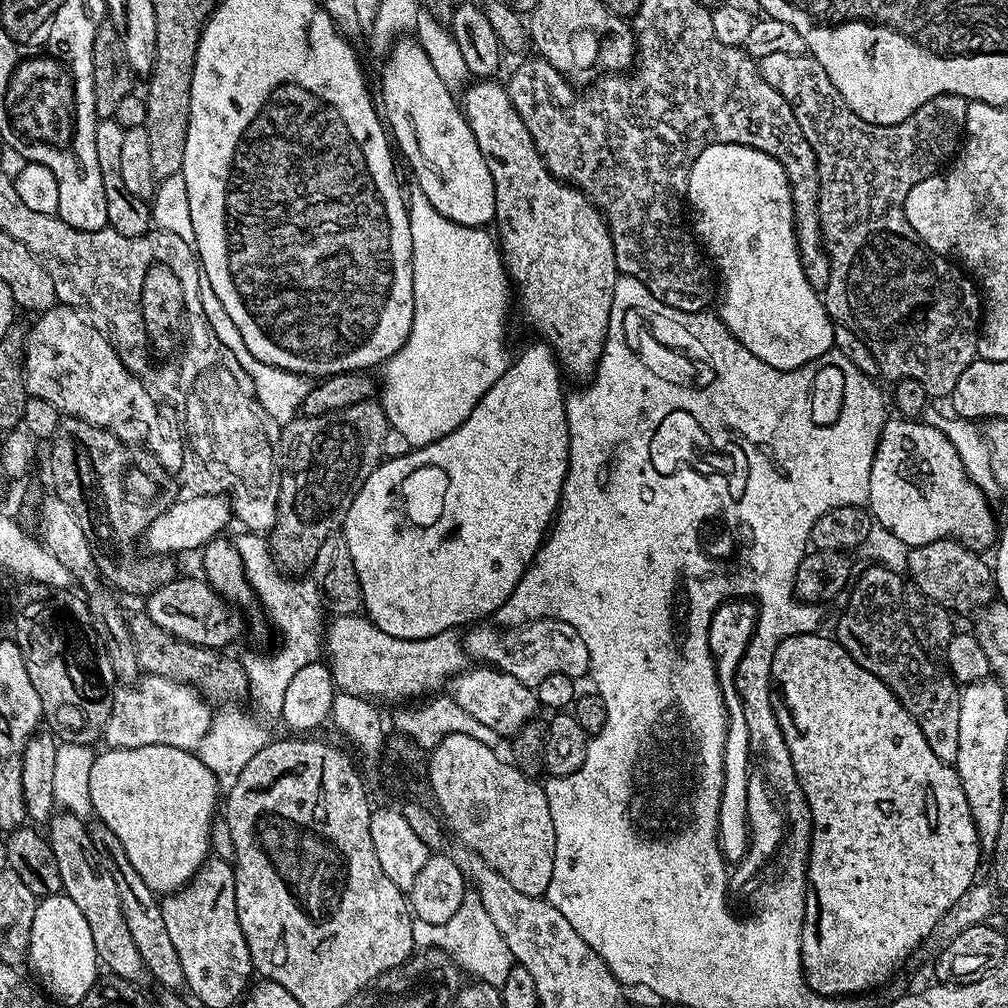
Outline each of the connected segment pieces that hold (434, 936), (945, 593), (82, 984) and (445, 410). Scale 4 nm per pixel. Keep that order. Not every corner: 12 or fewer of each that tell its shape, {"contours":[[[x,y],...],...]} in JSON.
{"contours":[[[474,890],[444,923],[413,919],[419,949],[495,983],[515,967]],[[951,538],[907,553],[915,591],[953,613],[997,595],[981,553]],[[68,896],[37,903],[28,960],[43,987],[83,1005],[98,961]],[[406,203],[414,322],[382,365],[391,431],[458,430],[508,368],[487,227]]]}

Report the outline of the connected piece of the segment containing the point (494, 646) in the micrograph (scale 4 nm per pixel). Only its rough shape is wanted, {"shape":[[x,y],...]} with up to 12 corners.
{"shape":[[545,618],[473,627],[475,661],[535,688],[547,674],[589,673],[586,642]]}

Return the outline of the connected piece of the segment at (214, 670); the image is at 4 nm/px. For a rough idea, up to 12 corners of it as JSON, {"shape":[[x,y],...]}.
{"shape":[[144,610],[127,622],[137,665],[216,706],[249,695],[236,656],[180,640]]}

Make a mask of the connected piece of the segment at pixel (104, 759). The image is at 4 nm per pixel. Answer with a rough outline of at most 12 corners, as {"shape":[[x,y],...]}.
{"shape":[[108,748],[95,819],[157,894],[209,859],[214,774],[195,751]]}

